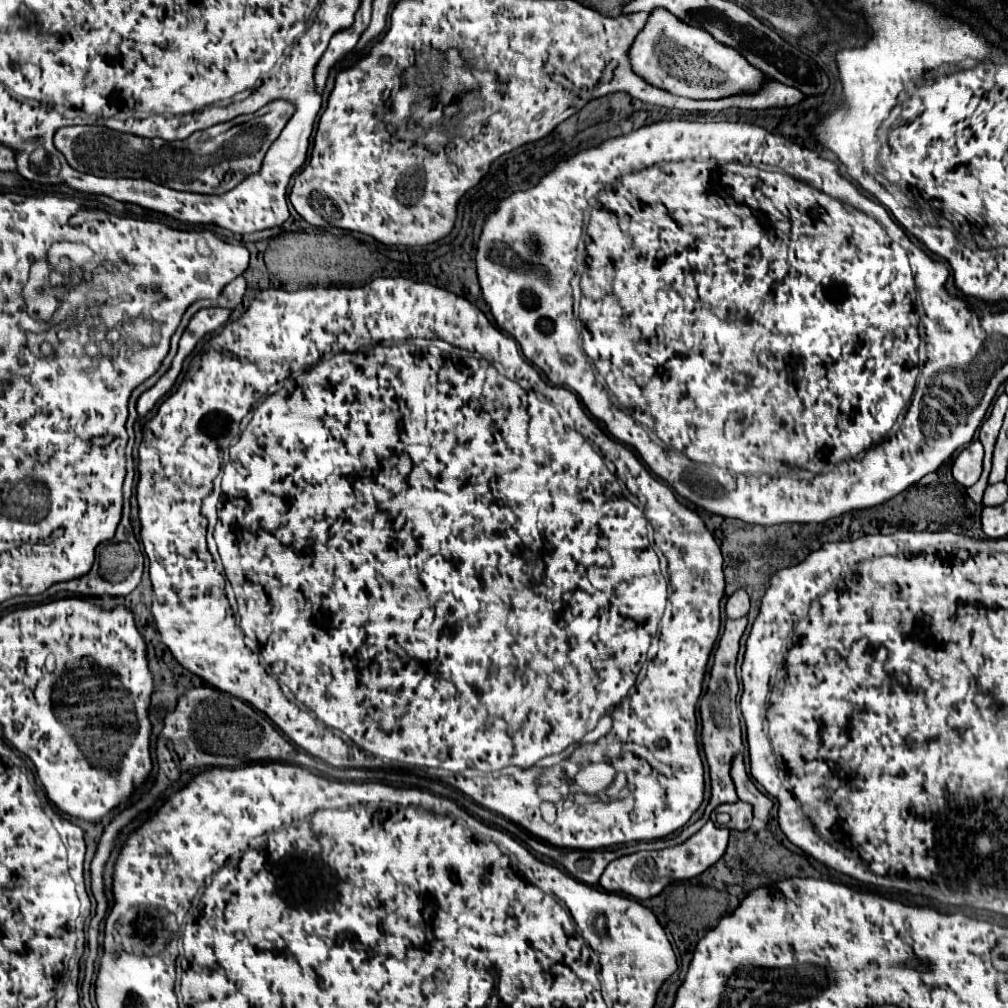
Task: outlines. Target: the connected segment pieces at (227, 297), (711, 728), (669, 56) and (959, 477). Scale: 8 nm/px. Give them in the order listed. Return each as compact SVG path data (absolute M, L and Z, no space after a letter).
M242 276L234 278L230 284L224 286L224 290L220 292L220 296L216 300L202 300L202 302L194 302L190 308L192 312L200 310L200 308L210 308L210 306L220 306L220 308L234 308L236 304L242 302L242 296L246 292L246 280Z
M746 616L736 618L736 620L726 620L724 622L724 634L718 642L716 654L714 654L714 664L710 670L710 680L706 694L700 700L700 718L702 718L702 748L704 756L708 762L710 770L710 782L712 782L712 794L710 798L710 812L722 804L722 802L736 802L736 790L730 782L730 758L742 750L742 732L740 732L740 710L736 706L736 694L738 694L738 680L736 680L736 656L740 648L740 638L746 630Z
M654 8L642 32L636 36L628 50L632 72L644 78L648 84L662 88L670 94L694 98L694 100L718 100L738 94L756 94L768 78L762 70L752 66L738 50L720 44L702 26L682 22L678 16L664 8Z
M978 440L970 442L954 460L952 464L952 476L958 484L962 486L972 486L978 482L982 474L982 458L984 458L984 448Z

